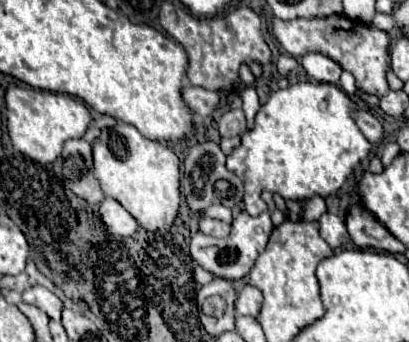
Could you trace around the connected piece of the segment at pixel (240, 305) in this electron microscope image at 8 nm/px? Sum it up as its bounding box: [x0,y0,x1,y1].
[235,286,263,318]

